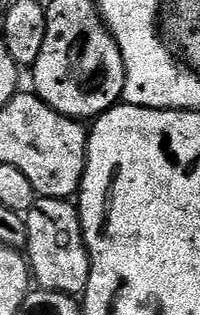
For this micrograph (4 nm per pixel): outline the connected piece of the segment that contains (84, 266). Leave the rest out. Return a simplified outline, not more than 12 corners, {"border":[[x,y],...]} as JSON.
{"border":[[72,199],[24,215],[41,291],[83,296],[92,259]]}

